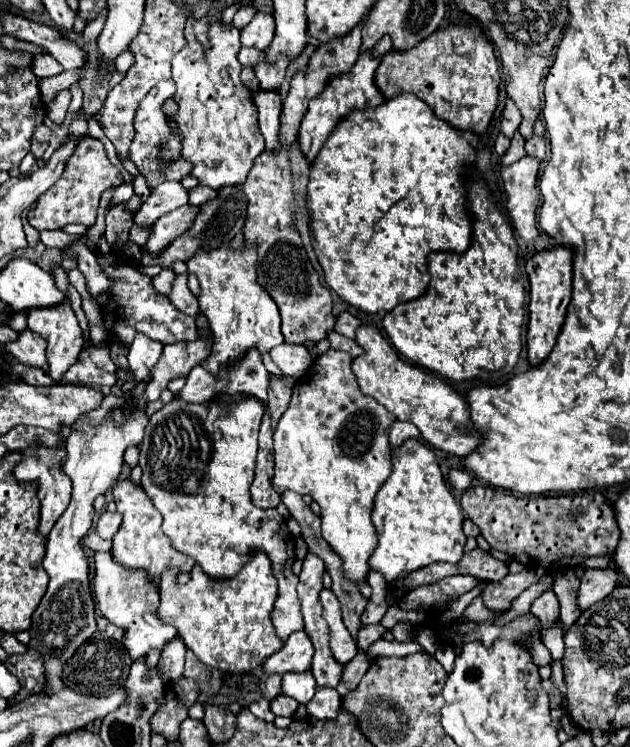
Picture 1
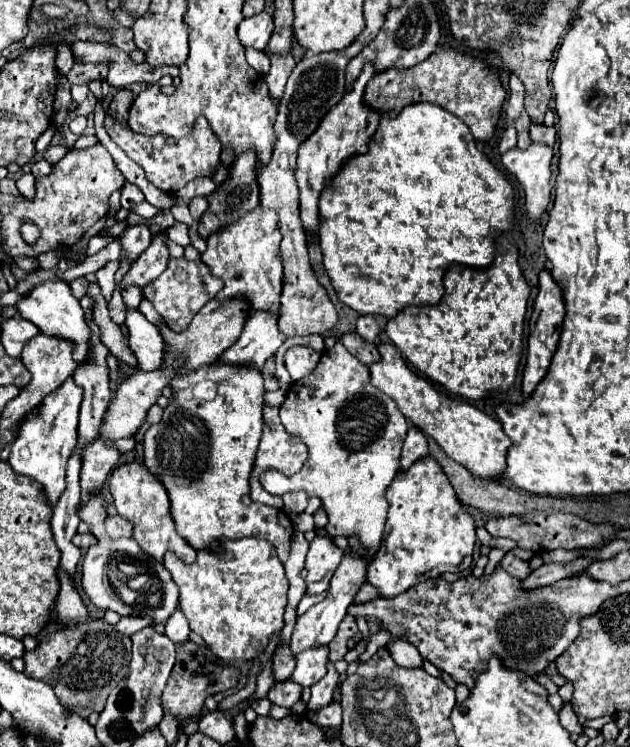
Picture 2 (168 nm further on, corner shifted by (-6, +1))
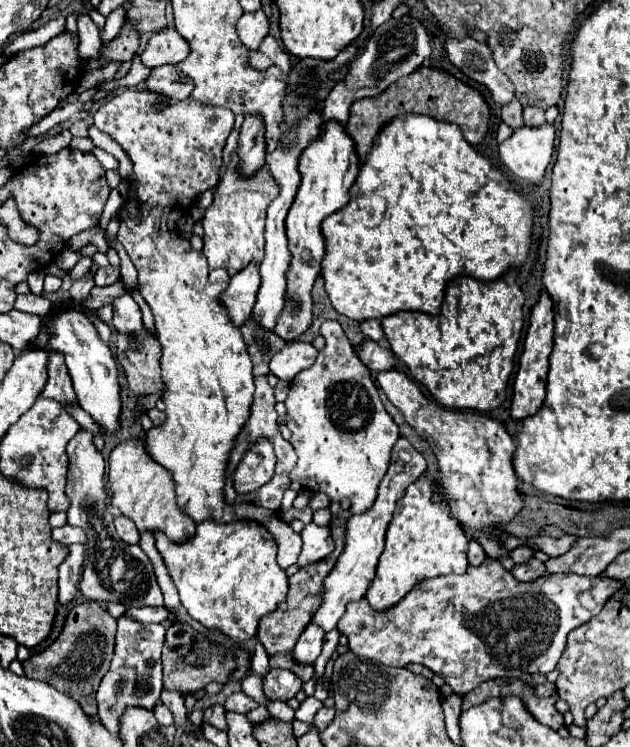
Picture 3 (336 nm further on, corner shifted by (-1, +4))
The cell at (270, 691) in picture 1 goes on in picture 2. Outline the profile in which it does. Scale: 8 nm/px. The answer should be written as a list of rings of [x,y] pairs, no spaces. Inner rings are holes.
[[[280,642],[274,652],[274,678],[276,678],[276,682],[284,682],[292,676],[294,662],[296,662],[296,658],[294,658],[290,646]]]

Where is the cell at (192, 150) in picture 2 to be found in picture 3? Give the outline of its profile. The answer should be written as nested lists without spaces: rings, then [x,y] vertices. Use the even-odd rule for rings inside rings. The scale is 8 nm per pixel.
[[[121,91],[115,97],[111,97],[105,105],[101,105],[95,115],[95,127],[113,137],[123,151],[133,161],[133,173],[135,173],[135,193],[141,203],[141,219],[135,223],[131,219],[121,219],[121,229],[117,235],[117,241],[125,247],[129,253],[135,269],[139,271],[139,293],[147,301],[147,305],[153,311],[155,327],[157,327],[157,339],[163,347],[161,355],[161,375],[163,375],[163,403],[165,403],[165,423],[159,427],[153,427],[145,431],[143,443],[147,453],[153,461],[163,465],[175,481],[175,493],[177,493],[177,507],[181,513],[191,517],[195,523],[203,521],[215,521],[215,523],[235,523],[243,519],[251,519],[261,523],[269,529],[269,533],[275,537],[279,545],[277,563],[287,569],[289,565],[297,563],[299,551],[301,551],[301,535],[297,535],[289,523],[281,519],[279,513],[267,511],[253,503],[235,503],[229,505],[225,501],[225,473],[227,473],[227,461],[235,447],[237,435],[243,431],[249,413],[251,413],[251,401],[253,401],[253,363],[247,353],[247,345],[243,341],[243,335],[223,307],[219,305],[219,295],[229,285],[229,275],[223,269],[209,269],[207,259],[203,253],[191,249],[189,241],[183,241],[177,233],[177,219],[183,215],[183,211],[189,211],[193,205],[193,199],[213,187],[219,177],[221,167],[221,151],[225,147],[225,141],[233,129],[235,115],[223,107],[203,107],[203,103],[195,103],[193,99],[185,101],[171,101],[167,111],[151,111],[151,103],[159,99],[153,91]]]

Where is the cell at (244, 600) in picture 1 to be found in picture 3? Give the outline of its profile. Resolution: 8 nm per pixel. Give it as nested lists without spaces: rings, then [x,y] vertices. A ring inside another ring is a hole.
[[[203,521],[197,525],[195,537],[187,543],[171,543],[165,535],[155,535],[155,541],[187,613],[203,627],[217,629],[235,643],[255,637],[261,617],[275,611],[287,597],[287,575],[275,561],[277,543],[273,535],[255,521],[237,521],[229,525]]]

